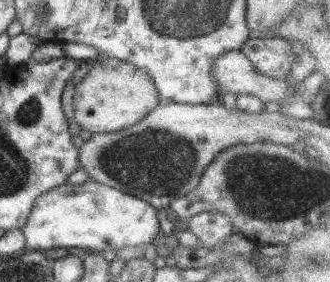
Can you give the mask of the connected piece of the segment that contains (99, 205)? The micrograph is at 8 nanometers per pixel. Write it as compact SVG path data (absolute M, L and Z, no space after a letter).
M92 179L76 185L58 185L38 195L22 230L26 250L39 251L52 247L84 247L101 253L118 251L126 246L144 248L161 235L157 208L143 199Z

